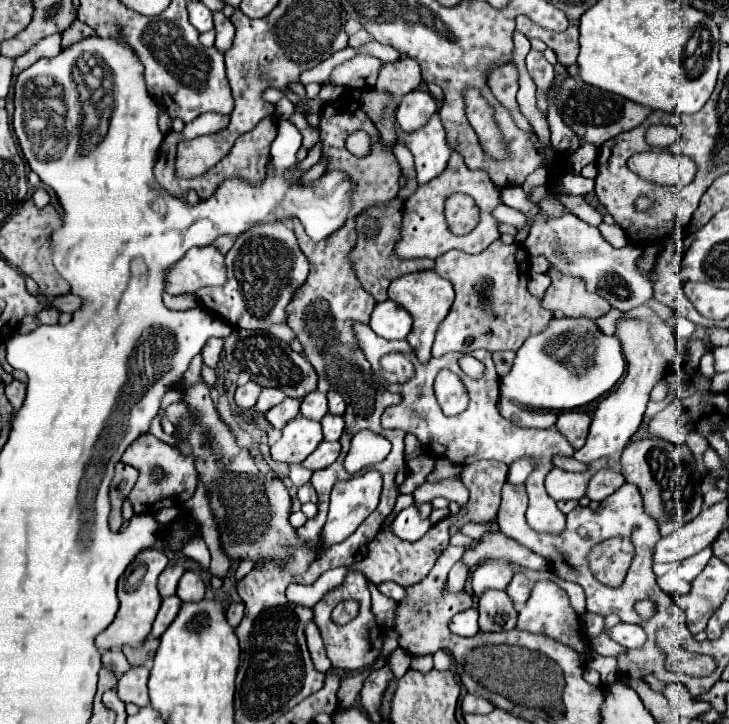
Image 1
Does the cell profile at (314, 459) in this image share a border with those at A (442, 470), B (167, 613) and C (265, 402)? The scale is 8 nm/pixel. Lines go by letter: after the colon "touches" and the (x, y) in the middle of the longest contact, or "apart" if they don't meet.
A: apart
B: apart
C: apart

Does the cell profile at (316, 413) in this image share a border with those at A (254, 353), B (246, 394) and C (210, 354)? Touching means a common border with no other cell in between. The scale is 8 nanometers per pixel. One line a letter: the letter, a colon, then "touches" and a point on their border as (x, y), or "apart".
A: touches (308, 392)
B: apart
C: apart

